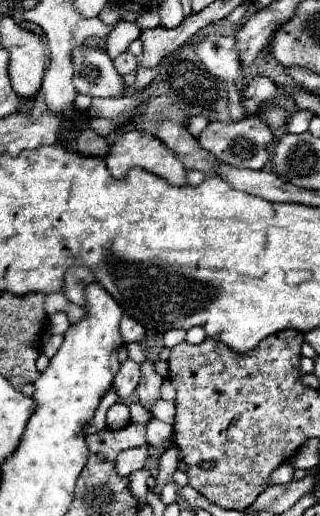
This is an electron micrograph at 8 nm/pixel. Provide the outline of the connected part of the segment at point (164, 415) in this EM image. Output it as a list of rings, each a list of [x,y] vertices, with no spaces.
[[[158,401],[156,405],[154,405],[154,409],[152,409],[152,413],[154,413],[154,417],[156,419],[160,419],[160,421],[166,421],[166,423],[174,423],[174,409],[170,409],[170,405],[174,405],[174,403],[168,403],[168,401]]]

